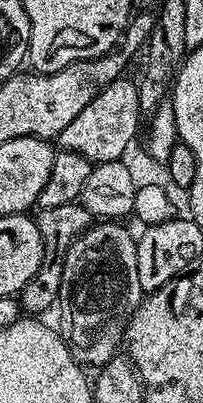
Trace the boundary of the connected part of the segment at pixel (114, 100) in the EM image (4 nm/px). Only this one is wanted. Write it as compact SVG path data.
M127 79L111 82L72 119L59 137L60 147L64 151L83 154L83 158L87 158L92 165L120 160L126 155L124 152L132 146L137 136L137 127L143 124L139 87Z

